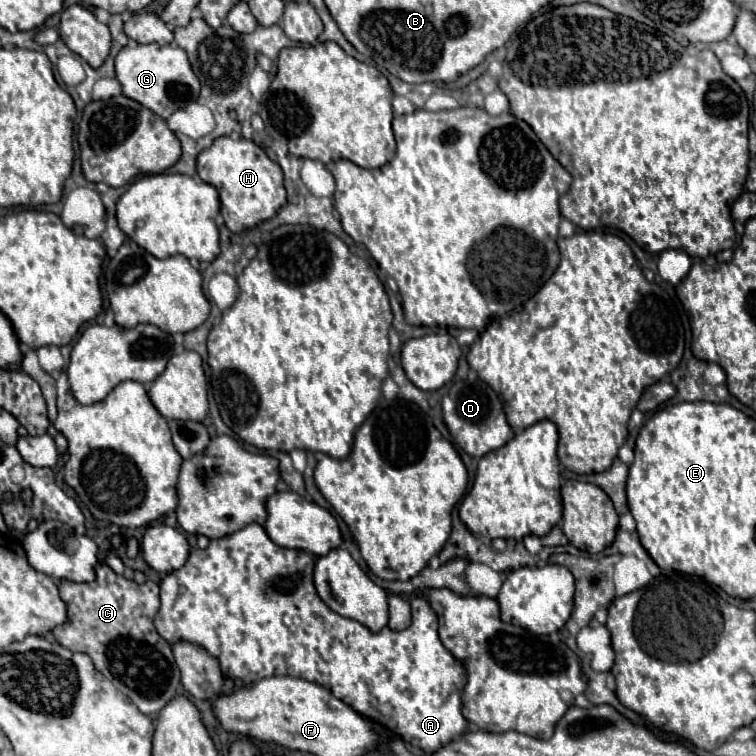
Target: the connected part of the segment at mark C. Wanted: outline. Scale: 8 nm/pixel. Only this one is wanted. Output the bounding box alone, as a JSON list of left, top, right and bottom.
[52,565,180,715]

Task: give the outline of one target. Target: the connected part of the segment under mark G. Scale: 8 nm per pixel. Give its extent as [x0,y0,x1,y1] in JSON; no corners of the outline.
[116,41,200,119]

